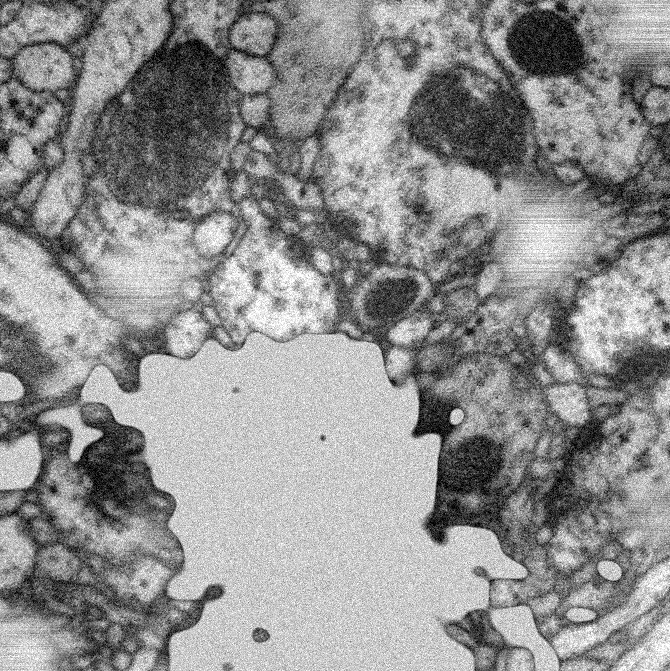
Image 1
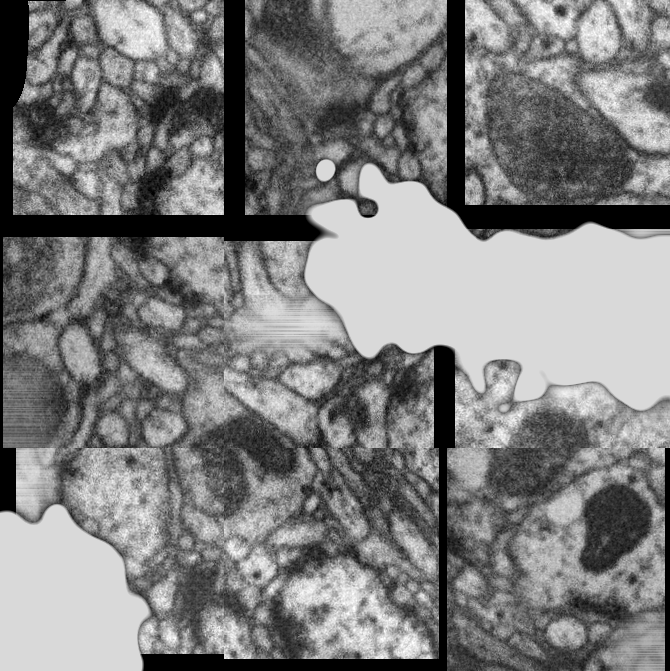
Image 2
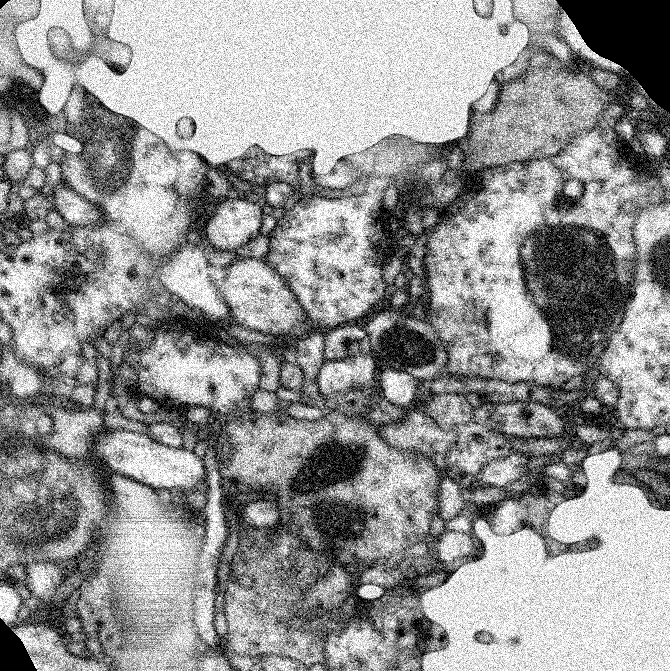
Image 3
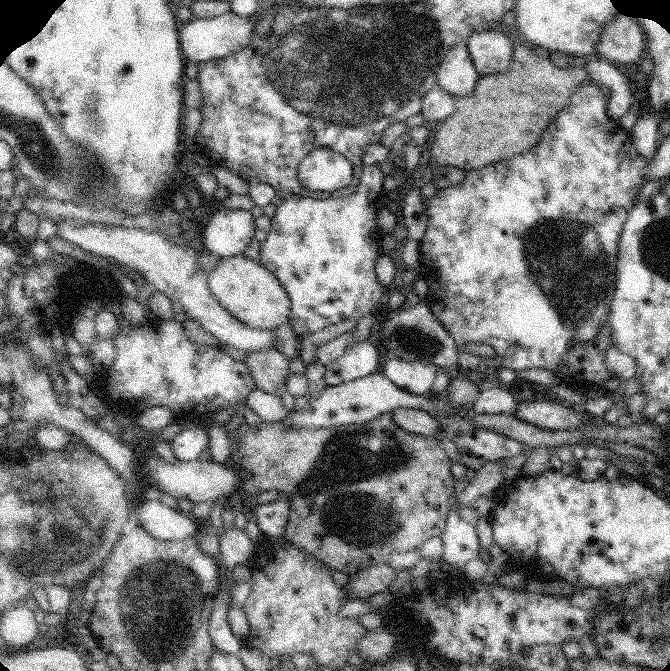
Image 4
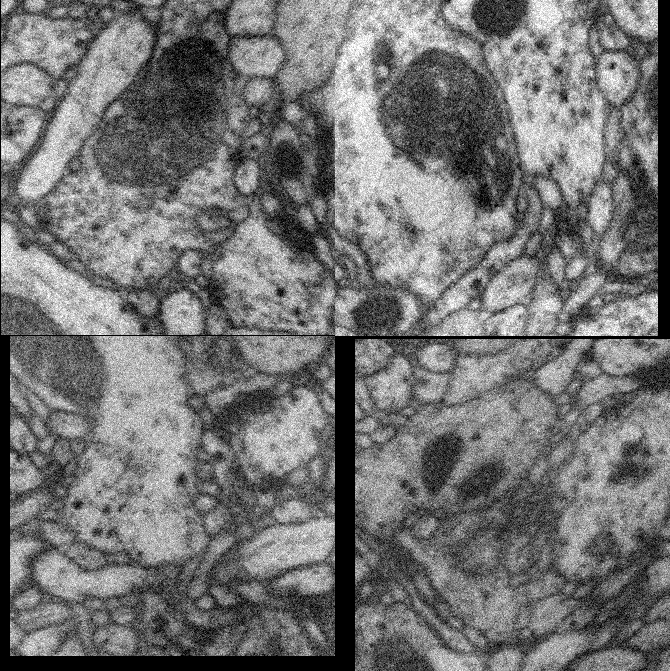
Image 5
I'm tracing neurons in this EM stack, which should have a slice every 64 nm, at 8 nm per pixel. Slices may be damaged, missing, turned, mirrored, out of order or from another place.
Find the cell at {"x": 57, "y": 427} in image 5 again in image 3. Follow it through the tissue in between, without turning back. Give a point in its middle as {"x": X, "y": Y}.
{"x": 75, "y": 209}

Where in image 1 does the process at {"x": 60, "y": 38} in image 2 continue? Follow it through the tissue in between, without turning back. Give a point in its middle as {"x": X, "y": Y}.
{"x": 69, "y": 642}

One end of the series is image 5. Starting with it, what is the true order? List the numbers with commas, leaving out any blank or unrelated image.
5, 3, 1, 4, 2

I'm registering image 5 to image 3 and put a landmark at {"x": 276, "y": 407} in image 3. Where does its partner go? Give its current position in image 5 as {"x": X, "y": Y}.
{"x": 363, "y": 446}

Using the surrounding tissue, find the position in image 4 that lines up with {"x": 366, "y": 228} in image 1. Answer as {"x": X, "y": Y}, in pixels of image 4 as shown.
{"x": 438, "y": 276}

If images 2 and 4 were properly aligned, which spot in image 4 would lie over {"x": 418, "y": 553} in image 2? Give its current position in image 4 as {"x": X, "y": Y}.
{"x": 572, "y": 427}

